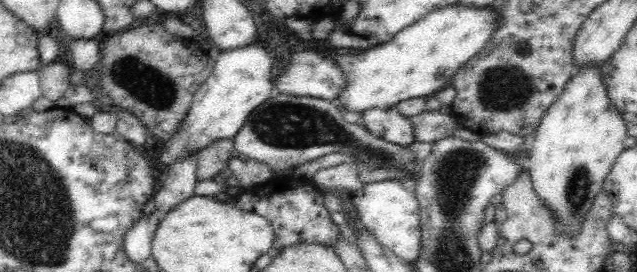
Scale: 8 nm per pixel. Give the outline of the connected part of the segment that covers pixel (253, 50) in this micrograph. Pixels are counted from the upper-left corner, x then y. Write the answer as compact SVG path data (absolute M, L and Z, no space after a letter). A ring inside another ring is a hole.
M248 44L244 48L232 48L232 50L220 50L220 56L214 64L209 78L194 92L191 102L191 108L184 118L184 121L178 126L178 130L168 138L168 142L161 142L158 150L158 162L164 168L169 167L175 160L183 159L190 153L196 153L208 146L213 140L233 139L236 133L246 123L248 116L260 107L260 104L266 102L274 94L272 80L273 60L270 58L266 49L260 44Z

